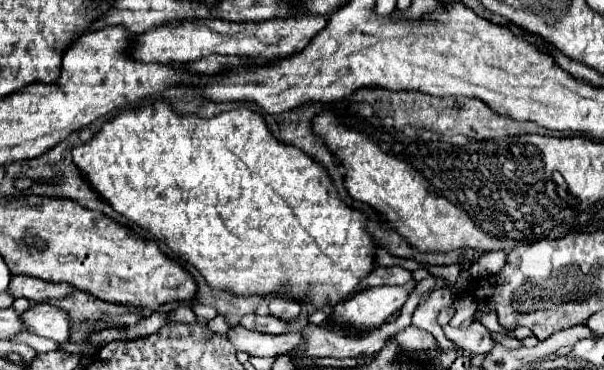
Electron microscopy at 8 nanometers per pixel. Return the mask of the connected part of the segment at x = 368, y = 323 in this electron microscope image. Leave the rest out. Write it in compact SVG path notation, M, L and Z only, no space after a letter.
M418 281L408 287L372 287L352 299L338 303L330 323L338 327L350 327L352 331L370 333L378 329L394 311L400 311L408 301L408 295L416 289Z

